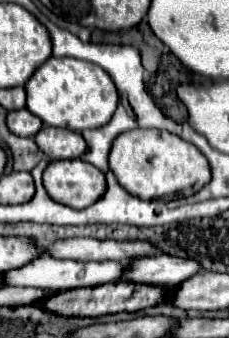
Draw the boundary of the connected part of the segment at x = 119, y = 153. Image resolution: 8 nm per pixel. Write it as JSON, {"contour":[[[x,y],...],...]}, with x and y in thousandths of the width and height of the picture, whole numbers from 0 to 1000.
{"contour":[[[581,382],[528,393],[520,411],[493,417],[476,494],[528,553],[607,589],[686,589],[808,559],[869,565],[921,536],[921,494],[852,429],[738,388],[686,382]]]}

